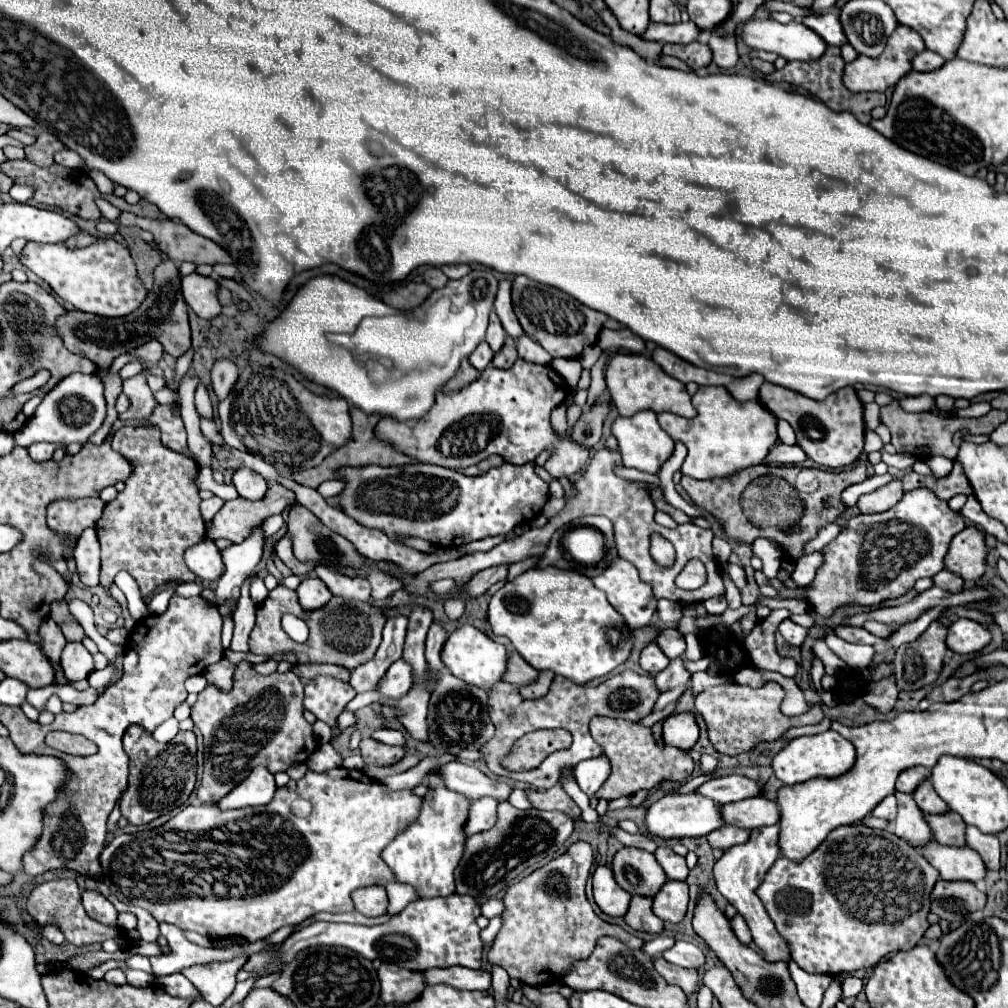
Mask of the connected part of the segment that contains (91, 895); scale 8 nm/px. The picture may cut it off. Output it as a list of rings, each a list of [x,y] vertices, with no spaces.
[[[85,890],[82,894],[82,904],[88,917],[92,917],[94,921],[102,925],[116,925],[116,917],[118,917],[116,907],[110,901],[106,901],[99,892]]]

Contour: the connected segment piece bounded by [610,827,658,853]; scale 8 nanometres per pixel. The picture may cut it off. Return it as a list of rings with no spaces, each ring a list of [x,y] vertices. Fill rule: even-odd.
[[[620,827],[610,829],[610,833],[612,833],[616,839],[620,839],[624,845],[628,845],[628,847],[632,845],[632,847],[638,847],[638,849],[646,849],[646,851],[650,851],[650,853],[654,853],[654,851],[658,849],[658,843],[656,843],[652,837],[648,837],[648,835],[642,835],[642,833],[630,835],[630,833],[622,831]]]

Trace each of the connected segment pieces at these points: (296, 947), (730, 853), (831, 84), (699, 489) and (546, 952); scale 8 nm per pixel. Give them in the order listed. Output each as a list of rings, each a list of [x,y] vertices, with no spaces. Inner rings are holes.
[[[448,895],[434,899],[414,899],[408,907],[394,915],[388,923],[366,927],[366,925],[350,925],[350,923],[326,923],[316,921],[312,925],[302,927],[292,933],[282,945],[274,949],[266,949],[252,955],[246,971],[262,969],[274,955],[280,955],[282,963],[288,963],[292,955],[312,945],[336,945],[352,949],[370,961],[382,959],[386,961],[386,945],[388,945],[388,961],[400,965],[410,971],[426,971],[434,967],[452,967],[462,965],[468,969],[480,969],[484,943],[480,939],[480,927],[476,925],[476,917],[480,915],[480,905],[470,895]]]
[[[778,825],[772,827],[760,827],[752,831],[752,837],[748,839],[748,843],[744,845],[736,845],[732,849],[728,849],[720,861],[716,861],[714,865],[714,879],[716,879],[716,887],[718,891],[738,909],[738,913],[746,919],[750,931],[752,931],[752,939],[754,943],[762,949],[764,959],[768,963],[790,963],[790,947],[788,943],[780,937],[776,925],[772,923],[772,919],[768,917],[766,909],[762,907],[762,901],[756,897],[756,887],[760,885],[760,881],[764,879],[764,873],[768,871],[768,867],[778,859],[780,855],[780,845],[778,845],[778,837],[780,837],[780,828]]]
[[[828,47],[826,53],[816,61],[806,61],[806,63],[788,61],[784,69],[768,75],[768,81],[772,81],[772,83],[788,81],[792,85],[798,85],[798,87],[806,89],[808,93],[812,93],[814,97],[818,97],[828,107],[832,107],[834,111],[850,111],[860,123],[868,123],[872,119],[870,111],[878,105],[886,105],[886,95],[884,93],[852,93],[844,87],[842,73],[844,73],[844,61],[840,57],[840,47]]]
[[[759,464],[732,473],[728,477],[722,477],[722,479],[696,481],[692,477],[682,477],[680,485],[686,489],[686,493],[692,497],[692,501],[698,507],[702,507],[702,509],[706,509],[718,517],[718,521],[722,523],[728,537],[736,537],[736,533],[740,533],[740,529],[744,529],[744,513],[740,505],[741,494],[752,480],[764,475],[764,469],[772,469],[772,473],[780,473],[790,485],[794,485],[794,481],[796,481],[796,467],[764,467],[764,464]]]
[[[574,843],[564,855],[536,869],[520,883],[508,887],[504,897],[504,925],[488,951],[490,965],[500,965],[514,979],[526,985],[542,985],[558,981],[572,961],[586,959],[602,935],[612,935],[632,949],[642,949],[644,941],[620,925],[602,921],[590,907],[584,887],[592,867],[592,849],[588,843]]]

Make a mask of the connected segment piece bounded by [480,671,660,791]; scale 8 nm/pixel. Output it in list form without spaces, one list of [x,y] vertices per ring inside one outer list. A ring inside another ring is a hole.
[[[624,671],[620,675],[614,675],[614,677],[606,679],[604,683],[600,683],[598,687],[576,685],[576,683],[572,683],[572,681],[558,675],[558,677],[554,677],[554,681],[550,685],[550,691],[540,699],[522,699],[516,685],[498,681],[498,683],[492,685],[492,689],[488,689],[488,711],[490,711],[492,723],[496,727],[496,737],[492,737],[486,745],[480,747],[482,761],[486,763],[490,773],[494,773],[494,775],[510,777],[514,781],[524,781],[524,783],[528,783],[530,787],[534,787],[538,791],[550,789],[556,783],[562,767],[576,765],[584,759],[602,755],[600,745],[596,745],[596,741],[590,737],[590,731],[588,731],[588,723],[590,723],[592,717],[614,717],[614,719],[640,721],[640,719],[644,719],[646,715],[652,713],[658,697],[660,697],[660,689],[658,689],[654,677],[638,675],[634,671]],[[558,727],[572,733],[574,745],[570,749],[566,749],[562,753],[552,753],[534,771],[508,773],[506,769],[500,767],[500,757],[508,755],[510,745],[516,739],[520,739],[526,733],[538,731],[538,729],[558,729]]]

